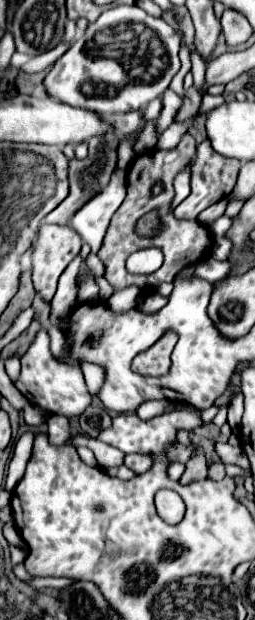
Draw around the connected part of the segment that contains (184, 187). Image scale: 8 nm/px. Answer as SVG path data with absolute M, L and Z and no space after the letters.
M184 168L182 172L178 172L178 176L174 178L174 190L176 190L176 196L174 196L172 208L176 208L190 194L190 168Z

